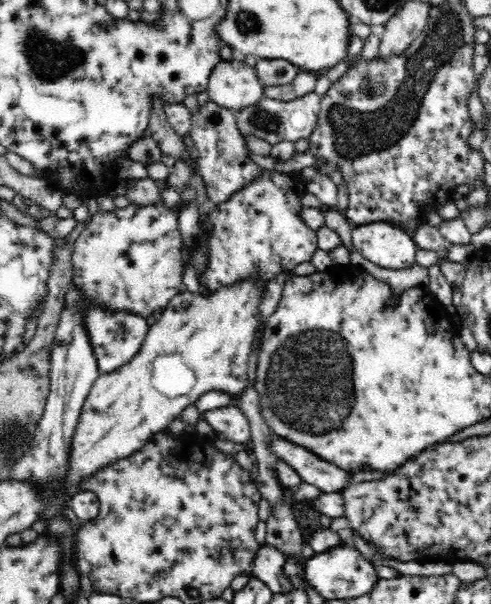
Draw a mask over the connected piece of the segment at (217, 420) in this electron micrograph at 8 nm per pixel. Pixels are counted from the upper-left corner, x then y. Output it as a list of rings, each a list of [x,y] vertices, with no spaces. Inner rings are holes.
[[[230,405],[202,412],[199,418],[208,423],[215,437],[247,445],[251,439],[251,427],[248,418],[238,405]]]

